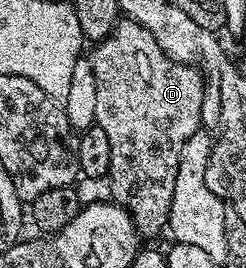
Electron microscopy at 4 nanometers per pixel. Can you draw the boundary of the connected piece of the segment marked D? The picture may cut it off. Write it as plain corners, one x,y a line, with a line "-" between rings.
127,16
121,17
110,36
95,43
91,49
94,84
98,84
95,125
100,126
110,140
110,168
107,176
107,181
112,182
110,198
132,218
137,234
145,239
152,238
160,229
164,230
168,226
183,145
202,130
200,117
204,75
195,65
168,57
158,40
154,40
154,36
150,36
142,24

